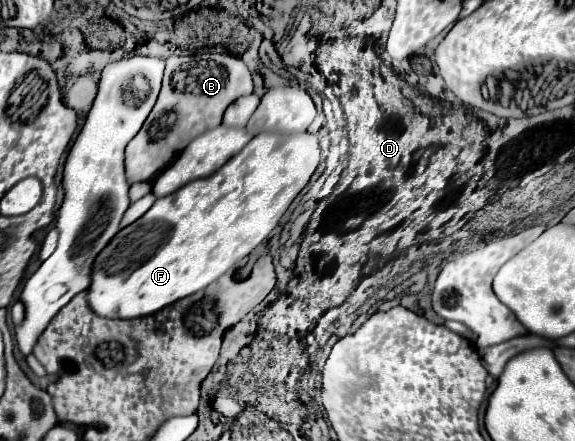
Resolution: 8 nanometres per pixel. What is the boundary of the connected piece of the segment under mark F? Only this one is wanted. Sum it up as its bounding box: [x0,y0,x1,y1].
[86,132,318,320]

